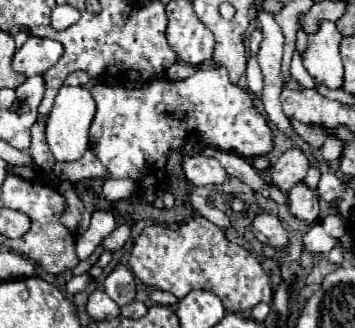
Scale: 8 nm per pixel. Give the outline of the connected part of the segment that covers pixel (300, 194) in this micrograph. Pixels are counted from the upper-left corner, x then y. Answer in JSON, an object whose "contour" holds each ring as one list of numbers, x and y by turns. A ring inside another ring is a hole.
{"contour":[[298,183,288,193,288,207,290,207,290,213,306,225,314,225,320,217,320,205,318,205,316,191,308,189,304,183]]}

